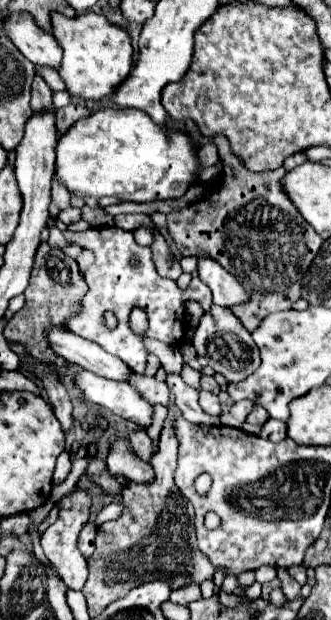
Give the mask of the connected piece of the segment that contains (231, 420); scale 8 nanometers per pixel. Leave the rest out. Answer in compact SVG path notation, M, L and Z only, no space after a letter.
M240 400L240 402L236 402L236 404L230 408L230 412L226 412L226 414L220 416L220 422L222 422L224 426L242 428L242 424L246 422L246 416L252 412L252 408L254 408L254 402L250 402L250 400Z

